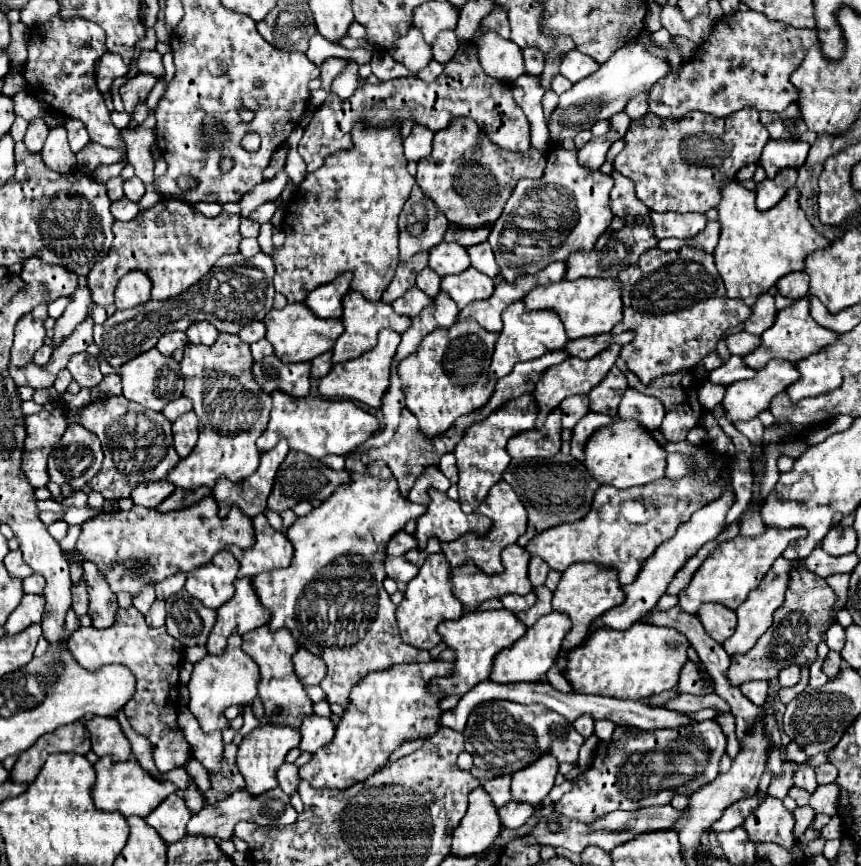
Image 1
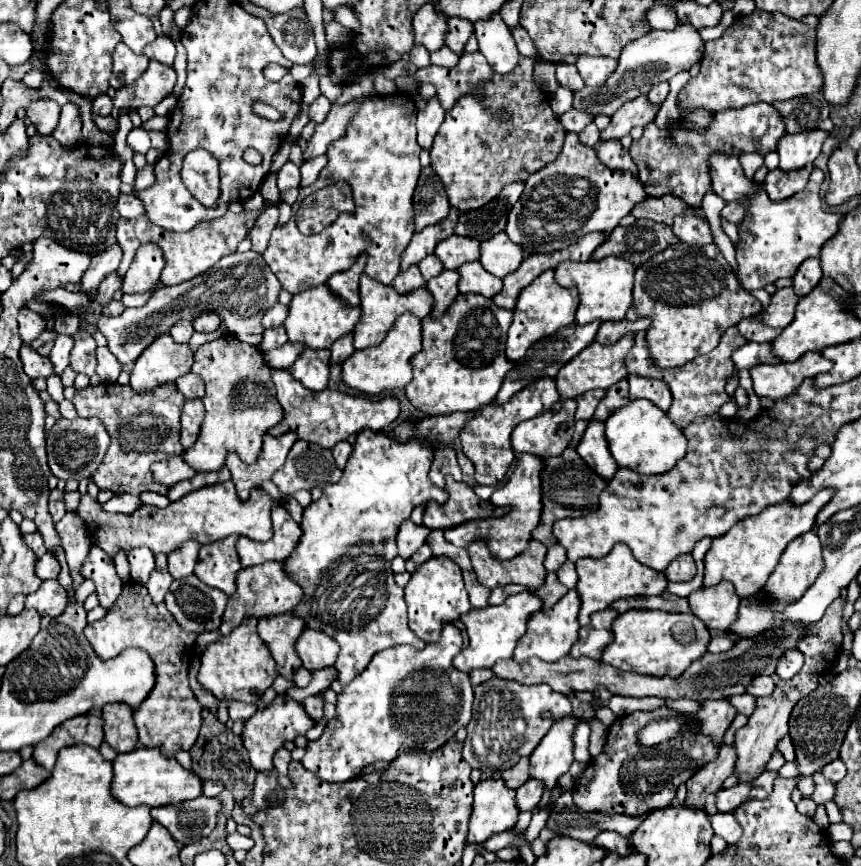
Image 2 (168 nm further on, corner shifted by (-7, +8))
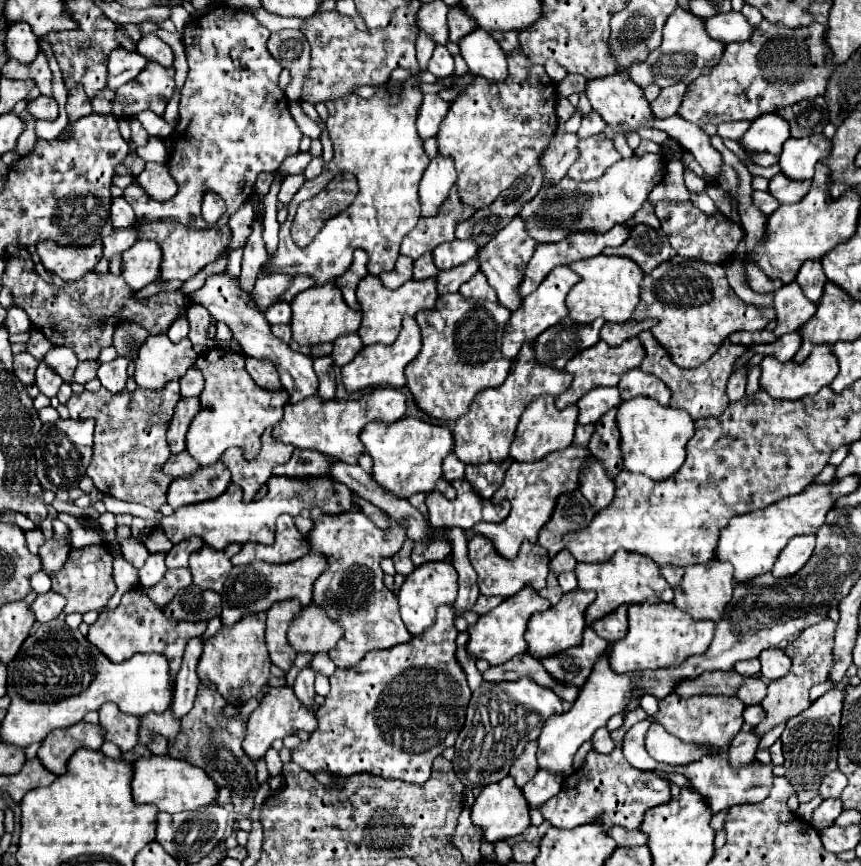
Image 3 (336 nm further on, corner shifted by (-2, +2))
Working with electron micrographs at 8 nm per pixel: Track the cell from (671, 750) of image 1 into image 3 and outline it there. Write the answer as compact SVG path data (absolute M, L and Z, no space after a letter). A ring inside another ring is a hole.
M641 707L627 713L623 725L611 733L611 739L615 741L615 751L609 755L589 751L583 769L573 773L571 779L563 783L563 791L559 791L559 795L543 803L541 813L553 827L573 829L587 823L601 823L603 831L609 831L611 827L639 829L639 823L647 809L667 803L671 799L669 779L657 777L655 771L641 771L631 767L621 751L621 743L629 731L629 725L635 725L641 719L645 719L645 711L641 711Z

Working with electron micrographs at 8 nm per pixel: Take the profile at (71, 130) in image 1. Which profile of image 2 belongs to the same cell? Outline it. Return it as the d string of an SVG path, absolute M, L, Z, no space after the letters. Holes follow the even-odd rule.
M106 93L98 95L98 97L94 99L94 113L106 117L106 115L110 115L110 111L112 111L112 99L110 99Z

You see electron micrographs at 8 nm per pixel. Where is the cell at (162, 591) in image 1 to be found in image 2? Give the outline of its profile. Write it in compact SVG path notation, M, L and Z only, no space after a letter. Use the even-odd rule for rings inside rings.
M184 541L176 551L168 553L168 571L174 579L186 577L196 565L200 545L196 541Z

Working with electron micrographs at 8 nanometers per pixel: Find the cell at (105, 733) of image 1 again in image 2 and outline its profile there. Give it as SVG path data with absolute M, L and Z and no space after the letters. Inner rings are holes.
M112 703L102 707L104 739L118 753L134 751L138 745L138 733L134 727L134 709L124 703Z

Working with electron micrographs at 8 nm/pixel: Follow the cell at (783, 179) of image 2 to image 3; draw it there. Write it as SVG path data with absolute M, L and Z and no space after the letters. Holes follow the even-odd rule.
M777 173L769 181L769 193L779 201L779 205L791 205L791 203L799 203L807 195L809 185L811 185L811 181L807 181L807 179L791 181L783 173Z

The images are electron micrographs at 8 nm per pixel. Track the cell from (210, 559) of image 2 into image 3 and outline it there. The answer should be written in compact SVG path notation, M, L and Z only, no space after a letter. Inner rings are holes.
M231 543L229 547L217 551L209 545L203 545L199 551L195 551L189 559L189 571L193 575L193 583L201 589L211 589L217 593L223 593L223 585L227 581L227 575L231 571L231 557L239 553L241 545Z

